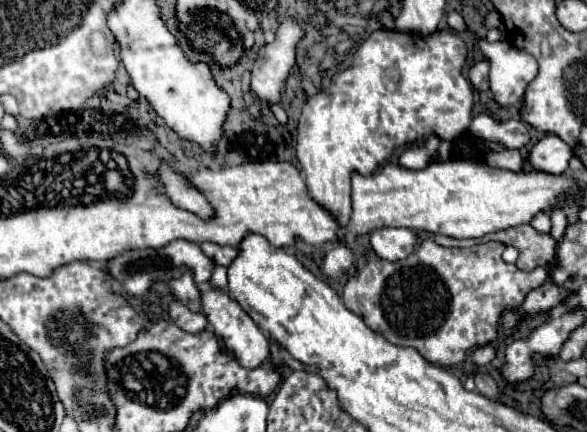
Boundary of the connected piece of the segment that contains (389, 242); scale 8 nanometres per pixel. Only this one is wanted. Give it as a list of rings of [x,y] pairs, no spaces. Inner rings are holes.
[[[379,228],[371,232],[369,242],[379,258],[395,262],[413,252],[417,236],[407,228]]]

